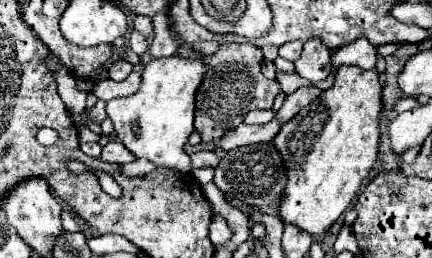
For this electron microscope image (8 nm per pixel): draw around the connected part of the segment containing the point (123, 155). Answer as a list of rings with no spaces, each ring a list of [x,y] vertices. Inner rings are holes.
[[[110,141],[102,149],[100,159],[106,163],[132,163],[132,161],[136,161],[136,155],[132,155],[120,141]]]

